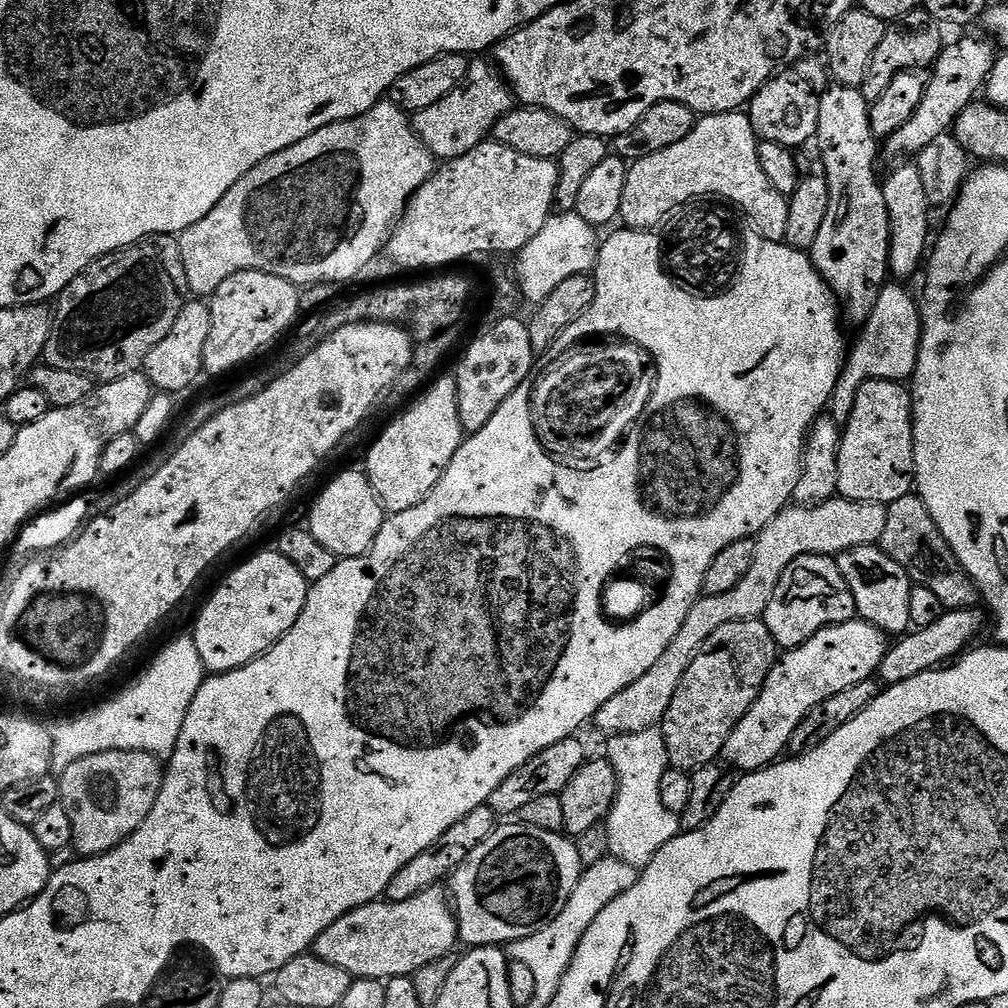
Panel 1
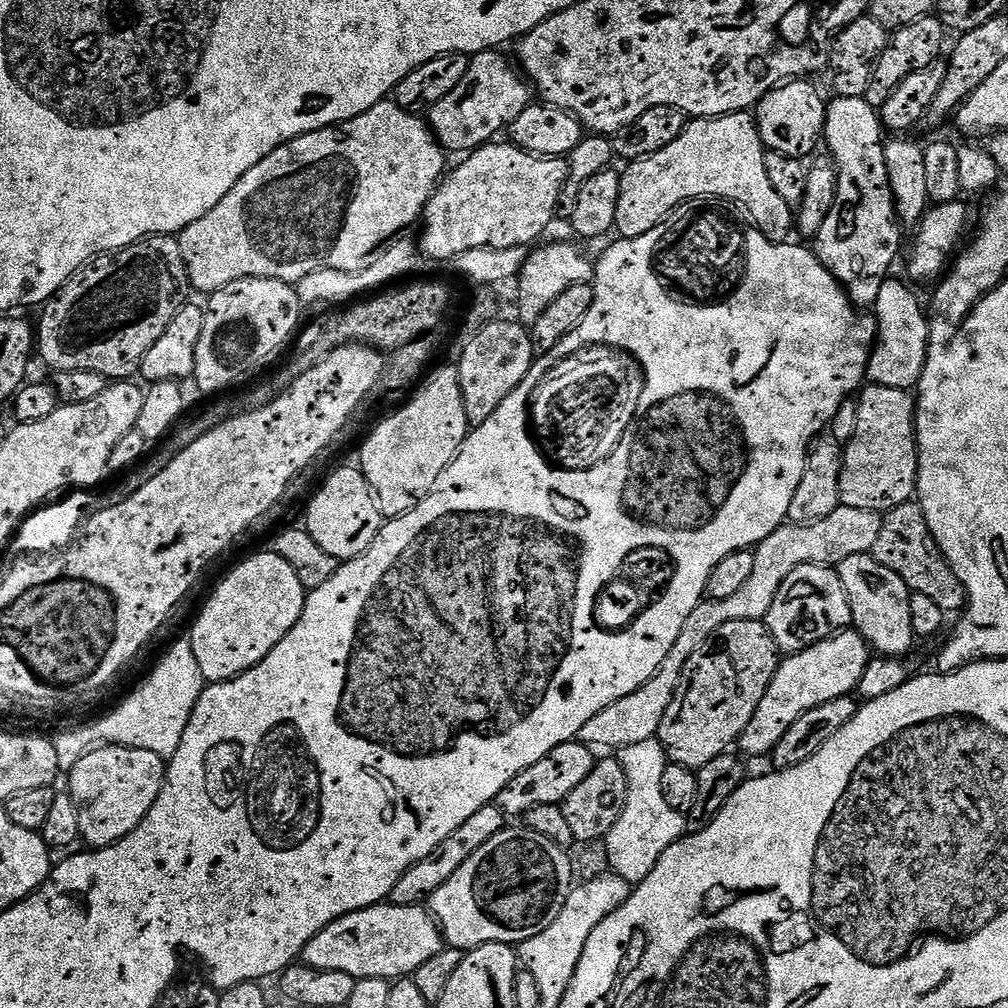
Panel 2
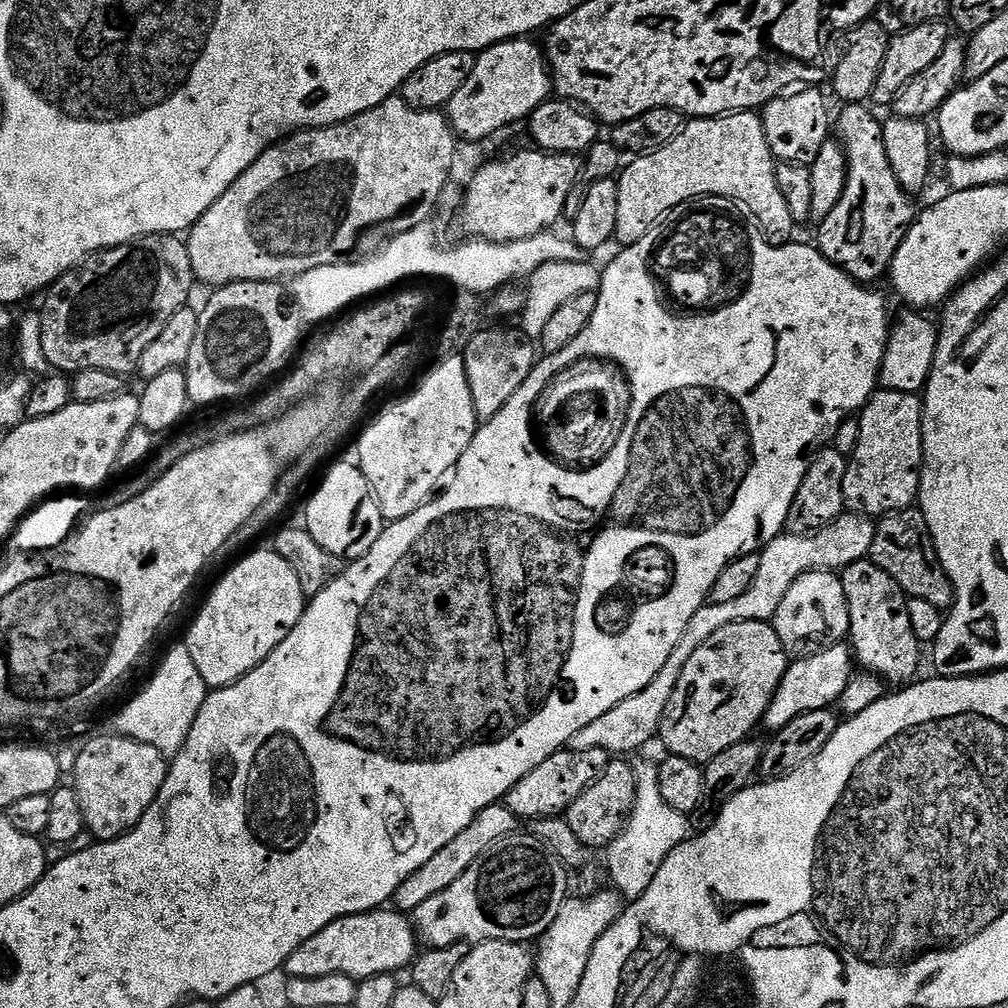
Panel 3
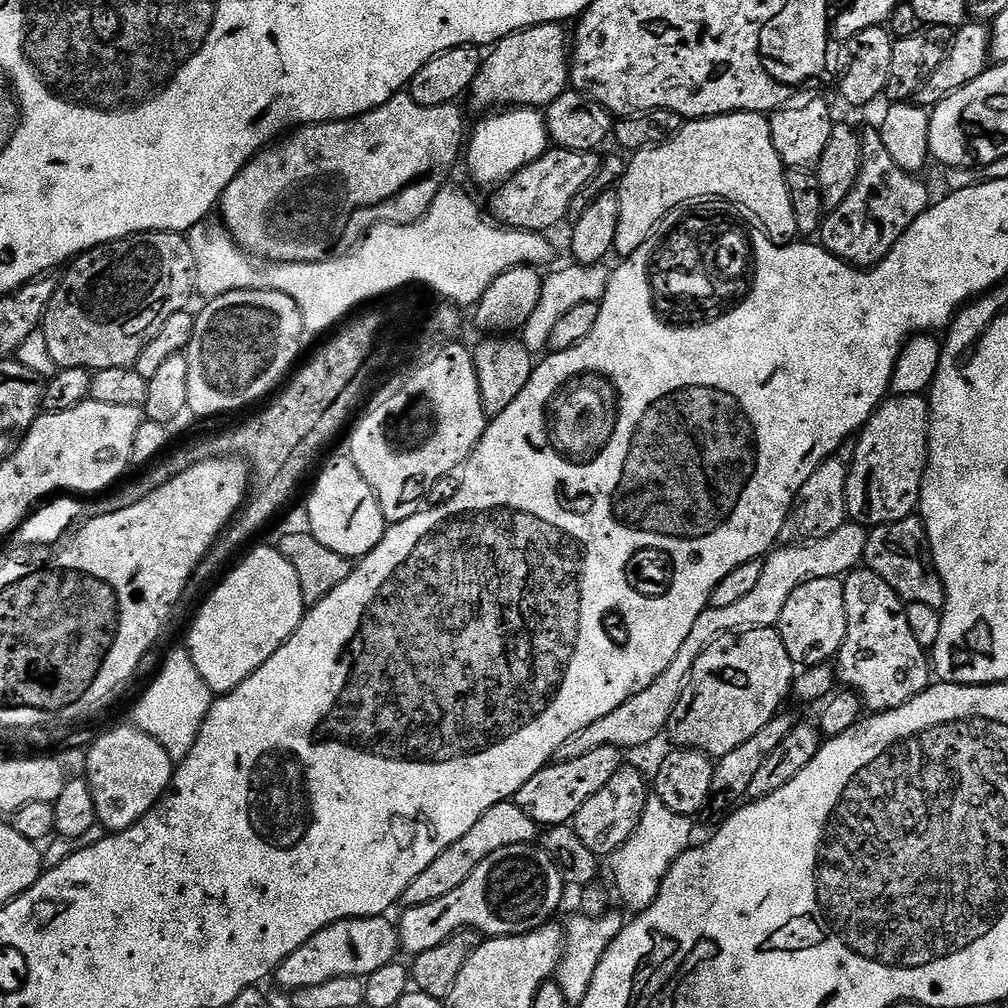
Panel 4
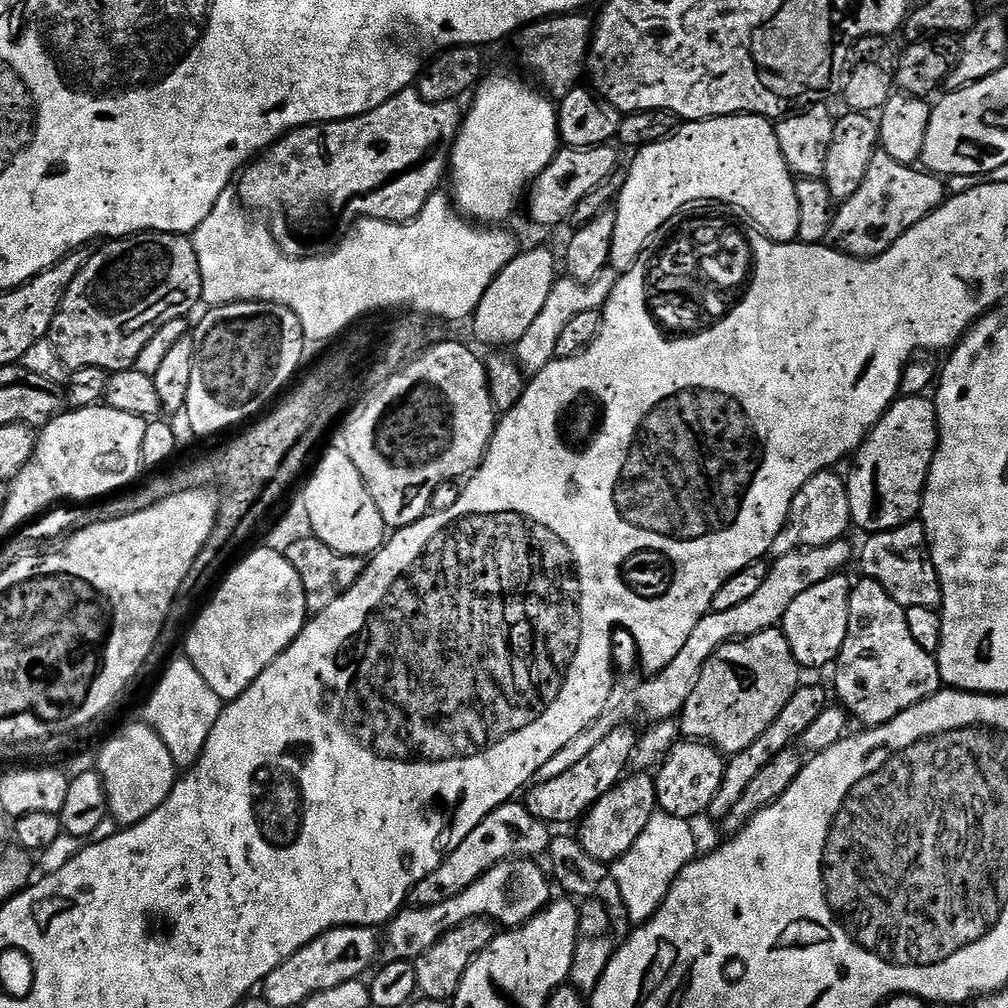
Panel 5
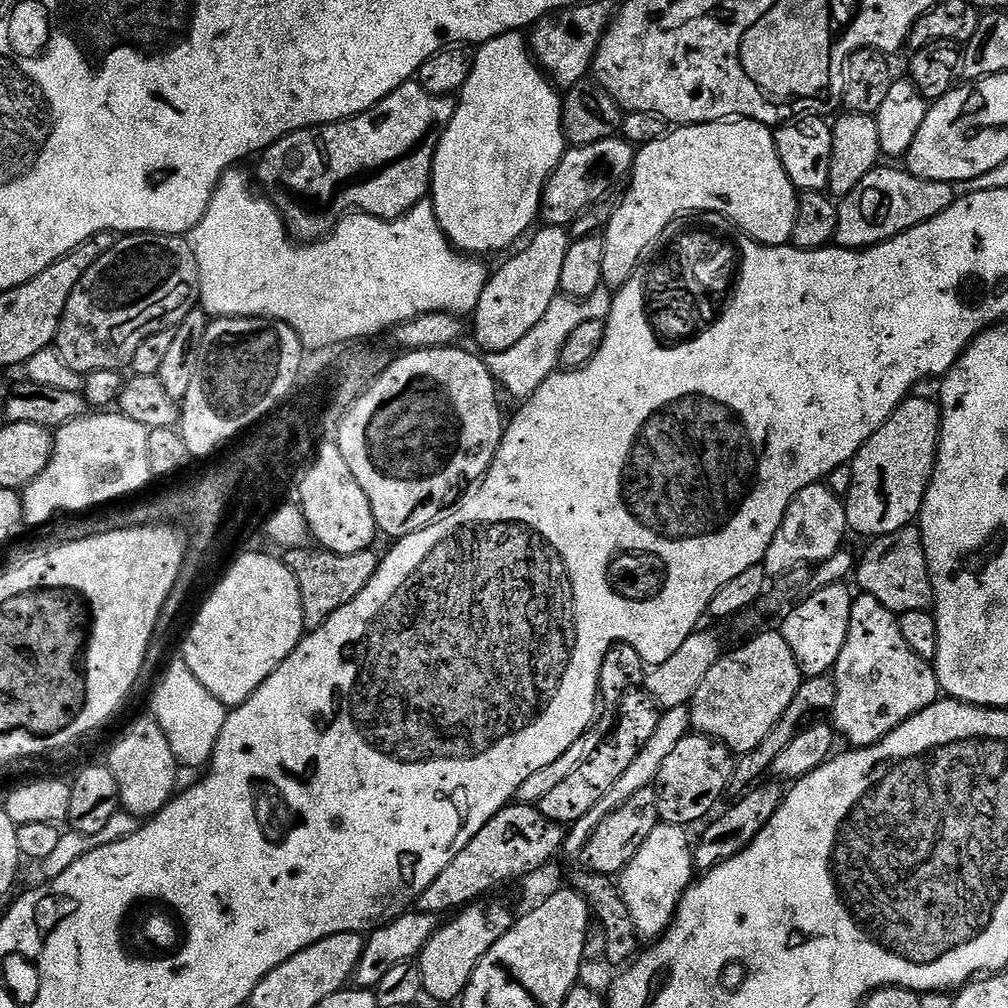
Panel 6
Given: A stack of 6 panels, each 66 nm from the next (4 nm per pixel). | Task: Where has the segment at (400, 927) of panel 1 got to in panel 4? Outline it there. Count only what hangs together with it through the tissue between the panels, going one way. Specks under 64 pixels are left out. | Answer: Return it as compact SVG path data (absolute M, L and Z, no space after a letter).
M367 916L365 920L343 920L330 925L326 930L314 934L310 942L303 944L290 958L286 958L274 973L277 980L287 990L319 986L322 982L330 982L332 978L358 976L366 978L374 974L374 970L382 970L382 966L393 963L397 959L396 952L400 948L397 929L384 916Z

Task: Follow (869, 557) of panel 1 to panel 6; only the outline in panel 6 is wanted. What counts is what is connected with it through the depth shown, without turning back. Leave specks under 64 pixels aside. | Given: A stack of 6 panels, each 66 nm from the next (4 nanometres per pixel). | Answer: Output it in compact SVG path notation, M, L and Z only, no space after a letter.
M860 594L852 601L852 614L850 616L850 630L846 634L846 646L842 646L842 654L838 658L836 667L834 669L836 680L836 689L838 690L838 698L836 699L836 707L834 709L834 728L837 733L840 732L849 740L849 745L852 748L869 748L871 744L877 744L882 738L886 738L894 730L898 730L898 726L902 726L914 714L918 714L922 710L926 710L930 705L935 704L937 700L941 699L942 689L940 686L940 679L936 676L936 669L925 657L920 656L916 651L908 645L906 638L902 636L900 629L900 621L897 613L890 611L886 606L882 606L882 602L878 602L878 598L869 596L867 594Z

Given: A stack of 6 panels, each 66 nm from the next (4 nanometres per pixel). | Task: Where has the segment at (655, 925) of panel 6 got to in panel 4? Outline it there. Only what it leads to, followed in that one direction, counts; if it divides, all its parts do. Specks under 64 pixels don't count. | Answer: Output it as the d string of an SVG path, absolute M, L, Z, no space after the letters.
M655 794L649 795L646 810L634 834L610 857L613 880L611 883L614 885L615 895L619 903L621 900L625 904L623 907L629 913L644 912L652 905L654 898L658 898L658 890L670 866L674 866L678 857L693 847L692 824L693 821L689 817L674 814L674 810L667 808Z

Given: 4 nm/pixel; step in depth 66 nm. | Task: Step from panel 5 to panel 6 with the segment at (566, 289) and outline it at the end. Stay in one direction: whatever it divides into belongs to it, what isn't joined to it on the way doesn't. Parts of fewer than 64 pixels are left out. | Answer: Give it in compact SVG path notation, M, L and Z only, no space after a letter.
M601 286L594 290L594 294L579 298L567 294L558 295L556 300L550 303L546 314L542 315L542 320L520 342L491 357L490 367L497 381L503 387L505 384L512 396L532 396L534 390L538 390L538 386L542 386L542 382L546 382L546 378L550 378L553 372L560 368L562 352L568 344L570 334L574 334L574 330L578 330L582 322L604 320L612 308L613 295L613 289L608 286Z

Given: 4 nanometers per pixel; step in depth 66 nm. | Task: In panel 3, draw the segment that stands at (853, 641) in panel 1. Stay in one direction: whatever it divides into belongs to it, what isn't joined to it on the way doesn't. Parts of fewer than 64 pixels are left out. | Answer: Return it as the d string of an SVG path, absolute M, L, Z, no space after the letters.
M847 643L831 644L813 656L801 656L793 659L788 665L786 674L770 702L762 721L763 727L769 728L769 733L775 734L782 730L798 714L806 714L810 710L832 708L839 701L842 690L854 675L854 657Z

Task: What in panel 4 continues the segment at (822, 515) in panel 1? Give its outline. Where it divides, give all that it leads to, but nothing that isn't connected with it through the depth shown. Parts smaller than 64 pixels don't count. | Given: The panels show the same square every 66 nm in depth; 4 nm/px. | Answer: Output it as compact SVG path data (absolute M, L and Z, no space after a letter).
M845 522L821 540L813 540L806 544L795 546L780 546L764 560L762 578L758 578L758 586L746 598L734 602L734 606L721 608L707 607L703 614L694 622L694 627L682 642L682 650L674 654L674 662L666 666L666 670L646 690L636 692L614 714L606 714L606 718L598 718L598 722L590 722L586 730L578 730L570 742L562 742L558 753L559 759L582 758L582 754L590 754L602 746L610 746L627 750L627 748L640 748L651 740L656 740L667 729L670 714L682 694L685 682L692 669L692 664L719 636L726 636L746 628L770 628L779 625L782 618L782 606L786 606L786 598L798 590L807 580L830 578L835 576L843 578L853 568L861 567L868 541L869 529L863 524Z

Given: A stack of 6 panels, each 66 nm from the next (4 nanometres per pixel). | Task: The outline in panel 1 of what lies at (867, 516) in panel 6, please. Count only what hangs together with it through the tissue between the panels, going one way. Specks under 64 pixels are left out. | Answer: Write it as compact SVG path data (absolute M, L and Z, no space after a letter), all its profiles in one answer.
M871 380L858 390L850 422L843 425L838 450L838 493L845 500L885 506L909 495L916 482L914 471L914 434L912 433L912 393L894 380Z

